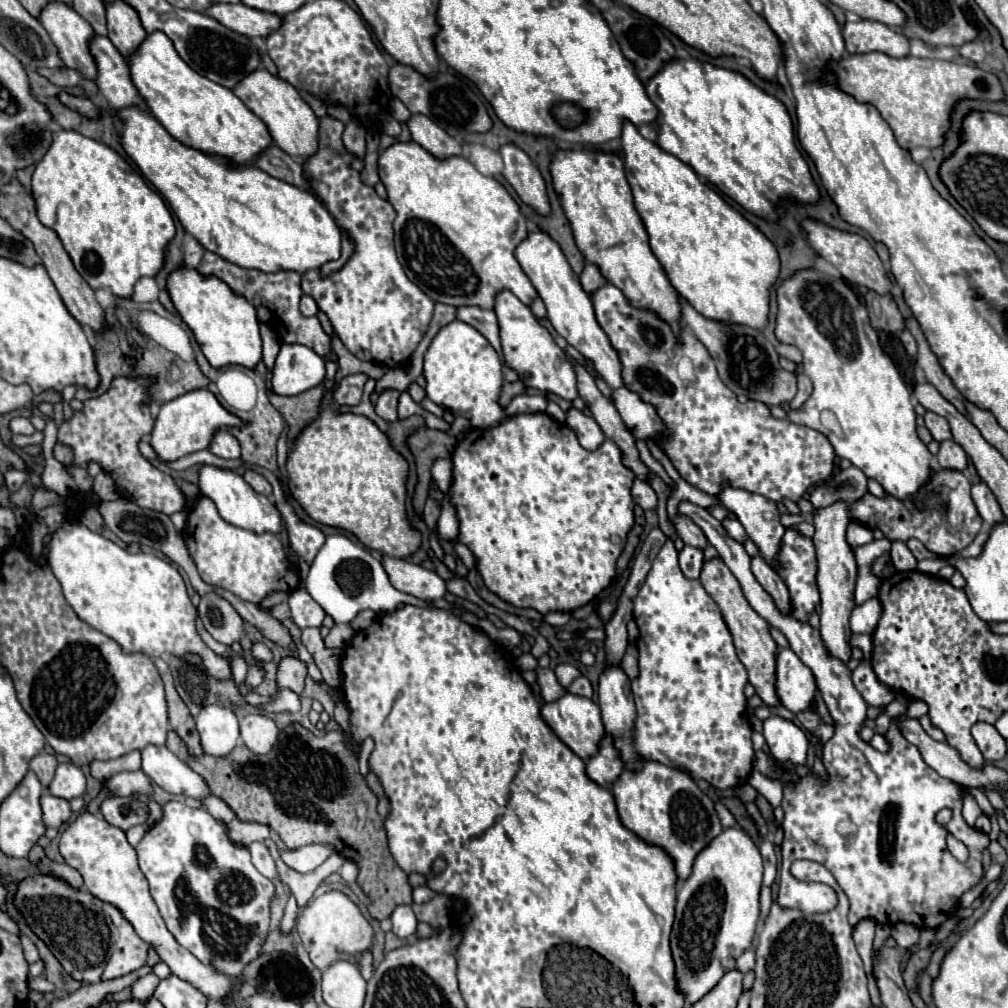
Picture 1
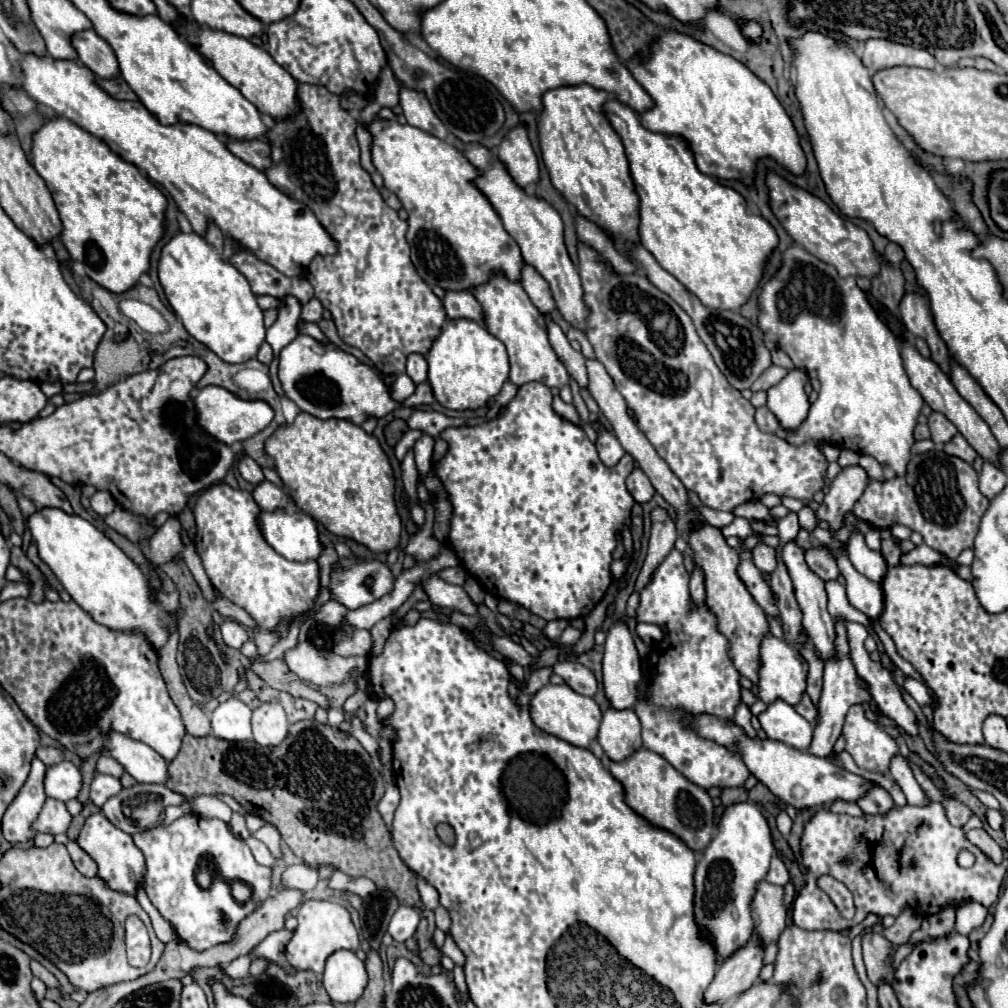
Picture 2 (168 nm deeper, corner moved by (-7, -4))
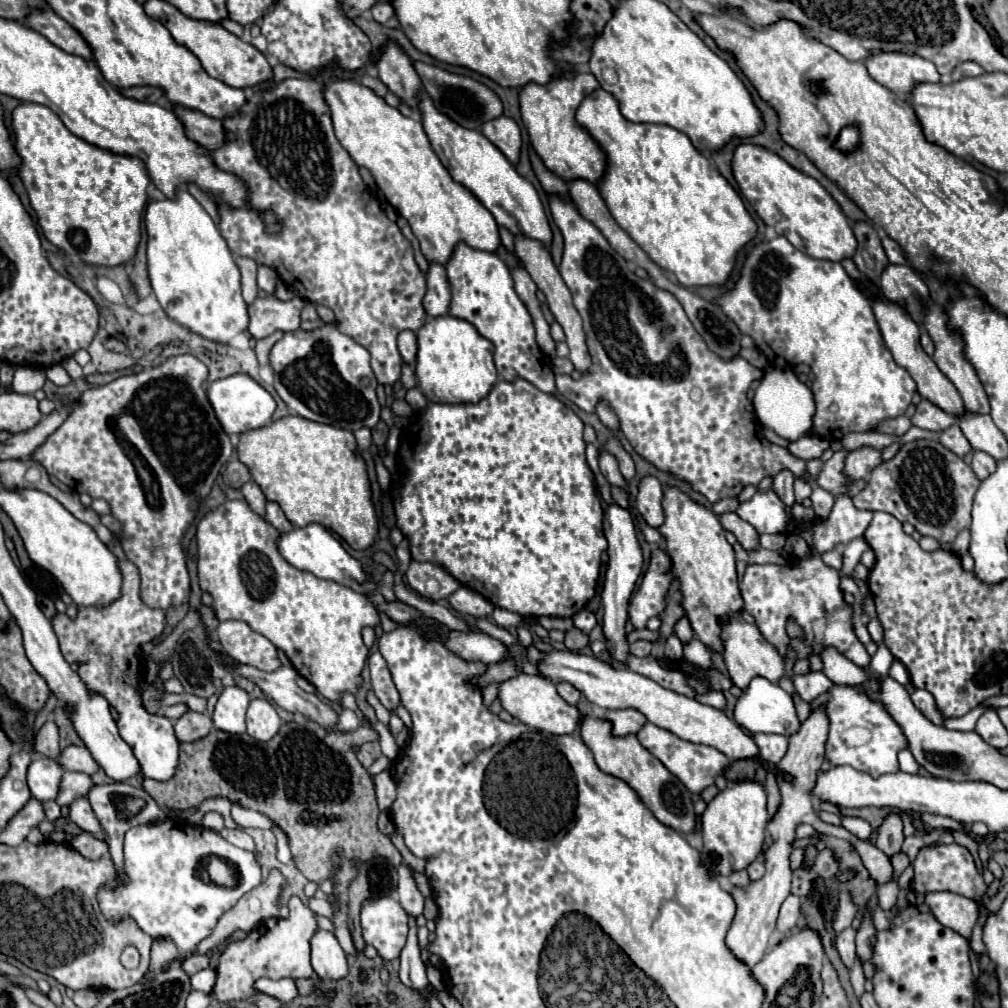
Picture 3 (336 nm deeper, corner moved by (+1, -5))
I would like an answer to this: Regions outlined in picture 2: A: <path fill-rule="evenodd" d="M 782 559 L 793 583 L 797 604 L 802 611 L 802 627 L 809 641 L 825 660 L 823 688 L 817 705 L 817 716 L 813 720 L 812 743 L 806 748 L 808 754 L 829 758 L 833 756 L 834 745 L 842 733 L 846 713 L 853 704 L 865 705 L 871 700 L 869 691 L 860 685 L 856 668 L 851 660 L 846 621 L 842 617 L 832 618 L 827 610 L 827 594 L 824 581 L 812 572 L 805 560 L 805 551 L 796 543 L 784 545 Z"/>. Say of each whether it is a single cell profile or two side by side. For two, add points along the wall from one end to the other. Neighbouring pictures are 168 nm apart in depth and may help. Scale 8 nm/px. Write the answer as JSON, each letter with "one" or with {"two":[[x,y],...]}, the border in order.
{"A":{"two":[[834,618],[835,637],[833,645],[835,655],[825,660]]}}

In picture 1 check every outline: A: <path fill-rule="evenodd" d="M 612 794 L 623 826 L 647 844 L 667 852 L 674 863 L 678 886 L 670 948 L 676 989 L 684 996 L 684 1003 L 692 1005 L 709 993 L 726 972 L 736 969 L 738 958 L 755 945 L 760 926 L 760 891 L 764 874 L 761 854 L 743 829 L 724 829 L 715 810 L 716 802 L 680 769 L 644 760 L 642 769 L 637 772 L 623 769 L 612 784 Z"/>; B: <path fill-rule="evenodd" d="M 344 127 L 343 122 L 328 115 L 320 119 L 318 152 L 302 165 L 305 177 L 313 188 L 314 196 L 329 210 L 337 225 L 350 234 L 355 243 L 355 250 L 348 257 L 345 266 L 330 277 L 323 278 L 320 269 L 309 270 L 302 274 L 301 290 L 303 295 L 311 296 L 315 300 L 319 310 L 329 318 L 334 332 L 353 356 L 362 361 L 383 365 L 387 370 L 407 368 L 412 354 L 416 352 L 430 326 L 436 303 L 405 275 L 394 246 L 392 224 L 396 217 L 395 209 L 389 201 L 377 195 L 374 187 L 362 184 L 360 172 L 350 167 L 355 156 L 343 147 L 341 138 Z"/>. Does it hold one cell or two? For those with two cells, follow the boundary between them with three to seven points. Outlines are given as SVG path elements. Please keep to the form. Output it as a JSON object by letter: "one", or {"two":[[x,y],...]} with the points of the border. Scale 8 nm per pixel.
{"A":{"two":[[724,829],[696,856],[691,872],[678,884]]},"B":"one"}

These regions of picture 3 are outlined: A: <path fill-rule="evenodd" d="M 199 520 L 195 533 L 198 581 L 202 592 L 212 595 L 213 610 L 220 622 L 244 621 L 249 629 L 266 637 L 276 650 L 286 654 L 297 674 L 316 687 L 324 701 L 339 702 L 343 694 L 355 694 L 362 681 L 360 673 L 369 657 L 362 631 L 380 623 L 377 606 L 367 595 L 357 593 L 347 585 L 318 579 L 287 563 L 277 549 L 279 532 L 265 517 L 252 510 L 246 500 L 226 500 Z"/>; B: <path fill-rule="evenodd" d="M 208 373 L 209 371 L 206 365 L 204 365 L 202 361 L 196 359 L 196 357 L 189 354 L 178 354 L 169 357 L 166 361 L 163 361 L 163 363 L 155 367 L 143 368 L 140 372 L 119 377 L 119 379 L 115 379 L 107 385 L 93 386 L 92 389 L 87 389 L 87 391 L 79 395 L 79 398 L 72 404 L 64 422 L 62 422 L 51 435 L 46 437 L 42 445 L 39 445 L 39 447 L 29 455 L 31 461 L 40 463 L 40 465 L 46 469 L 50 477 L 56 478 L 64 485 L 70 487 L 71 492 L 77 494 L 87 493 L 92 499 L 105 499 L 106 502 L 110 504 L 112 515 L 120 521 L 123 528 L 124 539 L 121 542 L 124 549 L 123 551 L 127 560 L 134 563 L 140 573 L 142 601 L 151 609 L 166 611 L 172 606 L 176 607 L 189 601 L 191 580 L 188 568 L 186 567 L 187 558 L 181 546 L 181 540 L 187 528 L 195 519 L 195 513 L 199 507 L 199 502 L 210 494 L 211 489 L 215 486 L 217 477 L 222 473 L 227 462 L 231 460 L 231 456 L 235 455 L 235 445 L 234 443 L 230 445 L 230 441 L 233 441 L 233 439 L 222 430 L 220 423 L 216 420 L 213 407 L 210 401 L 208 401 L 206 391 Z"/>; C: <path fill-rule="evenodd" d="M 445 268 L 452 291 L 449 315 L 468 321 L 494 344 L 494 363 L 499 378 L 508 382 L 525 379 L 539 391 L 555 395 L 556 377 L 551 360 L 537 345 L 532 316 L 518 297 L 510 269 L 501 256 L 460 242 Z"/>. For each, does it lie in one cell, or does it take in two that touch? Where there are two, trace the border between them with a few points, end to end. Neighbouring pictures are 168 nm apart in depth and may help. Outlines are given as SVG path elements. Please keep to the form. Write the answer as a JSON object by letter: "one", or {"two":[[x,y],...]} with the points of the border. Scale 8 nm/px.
{"A":"one","B":"one","C":"one"}

